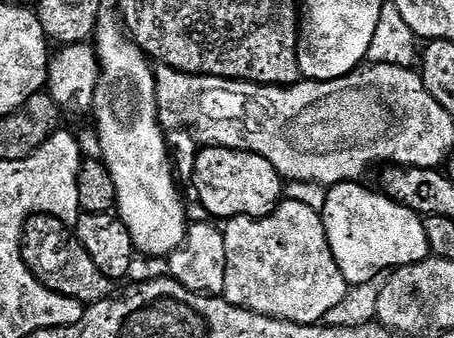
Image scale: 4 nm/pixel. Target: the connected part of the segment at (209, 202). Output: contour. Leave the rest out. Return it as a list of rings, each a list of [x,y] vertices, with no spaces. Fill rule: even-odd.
[[[202,146],[193,161],[193,187],[205,211],[217,221],[228,221],[245,215],[248,219],[262,219],[275,210],[283,199],[283,180],[280,173],[263,157],[250,151],[236,151],[226,147]]]

